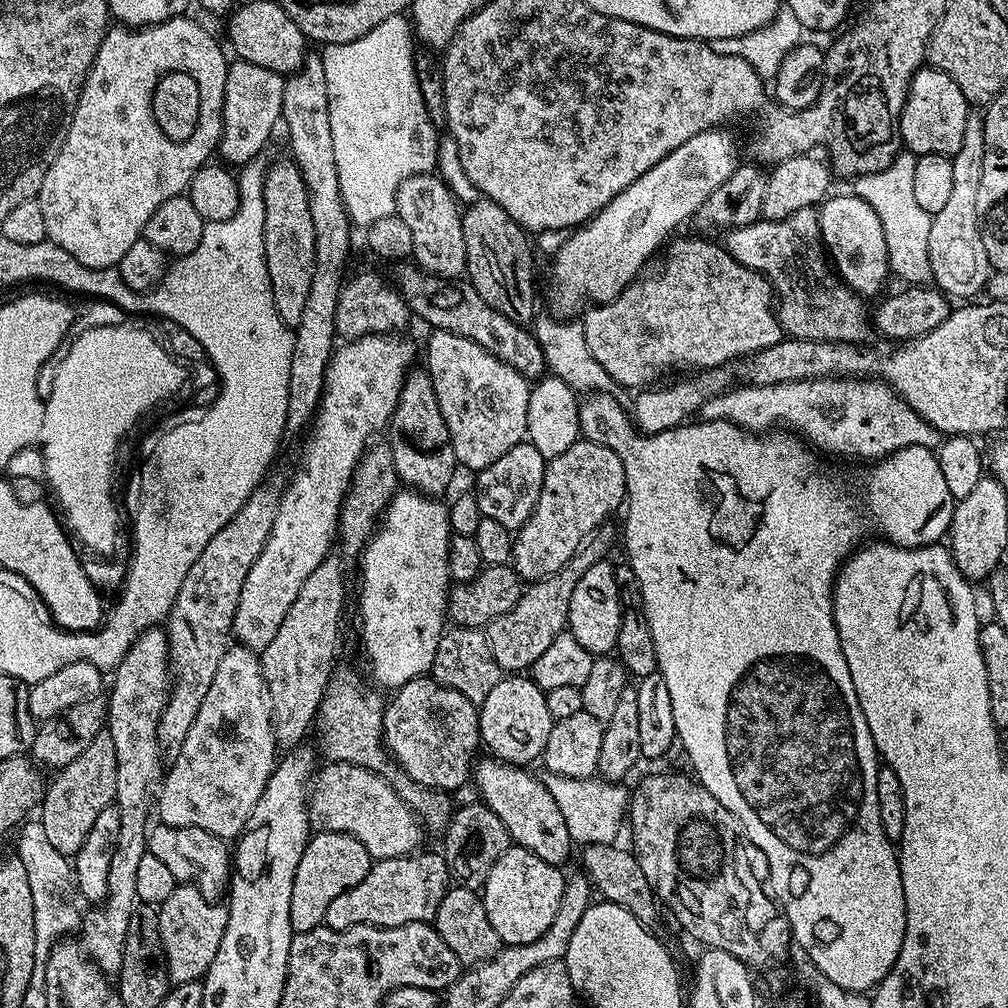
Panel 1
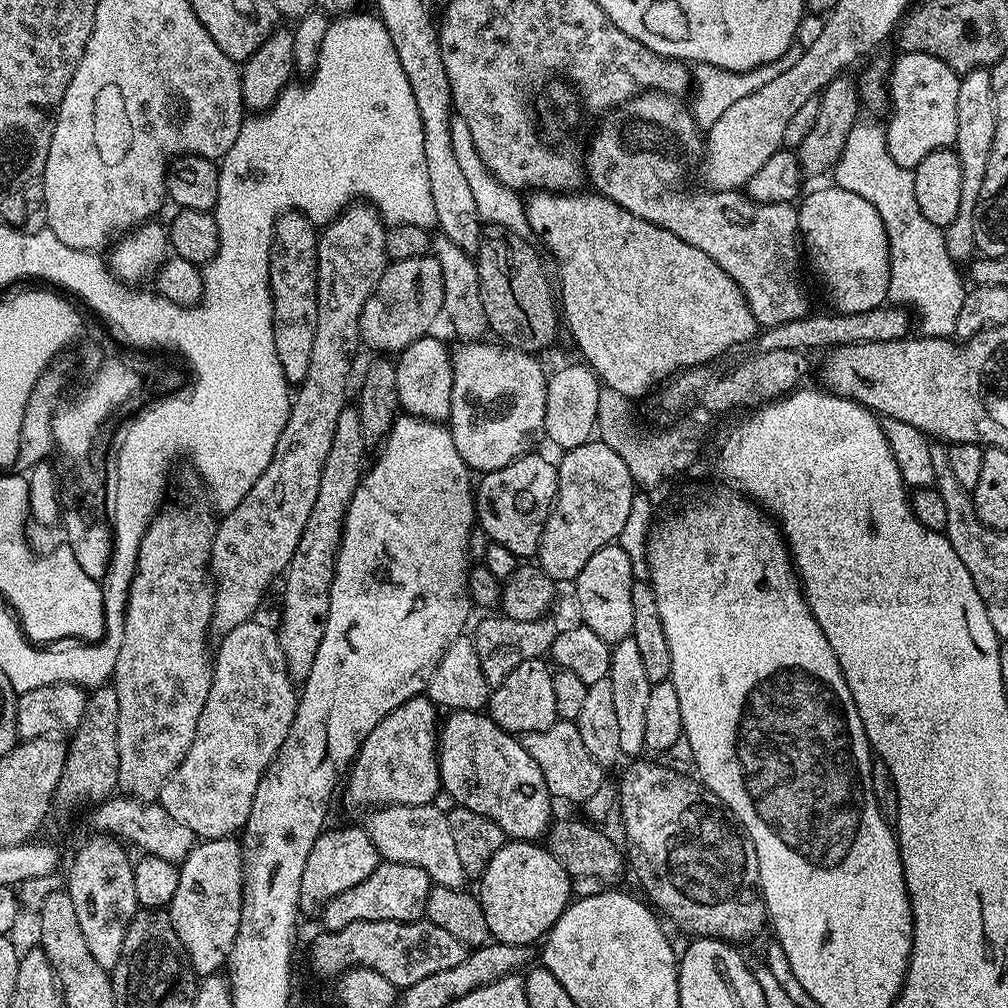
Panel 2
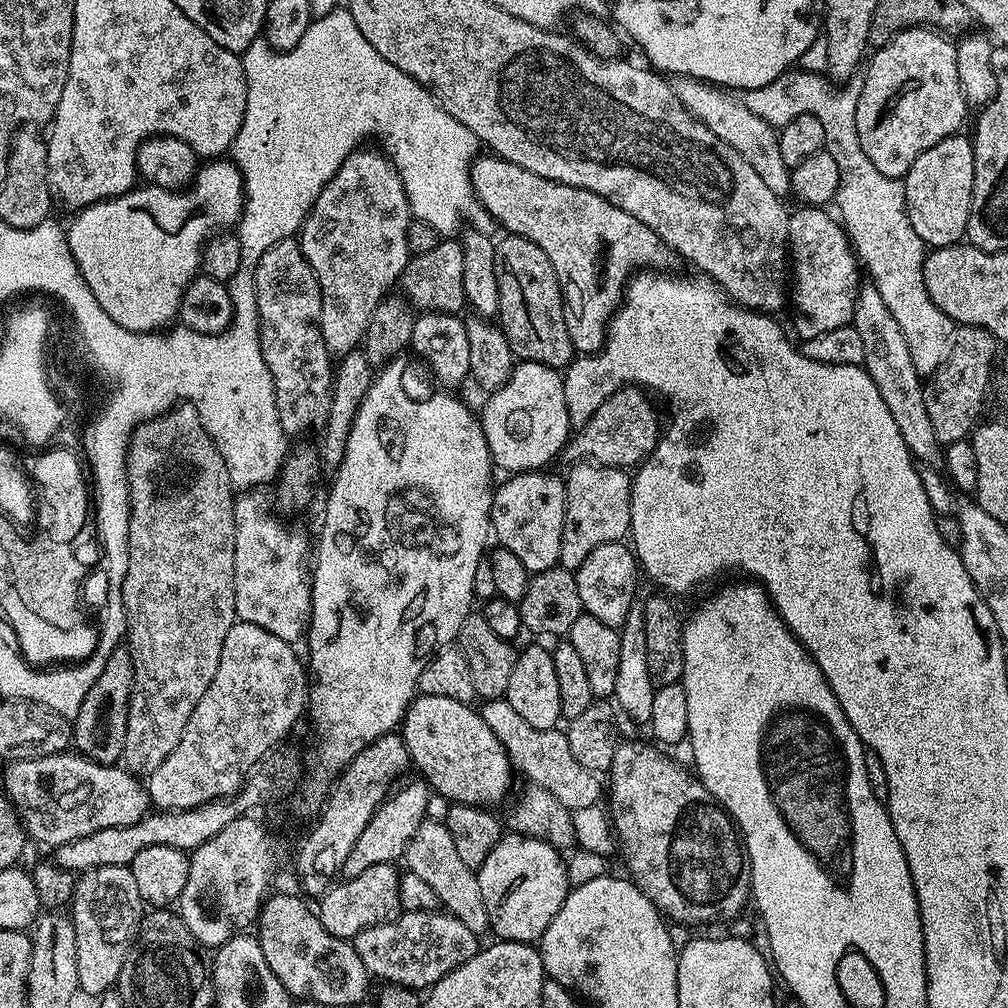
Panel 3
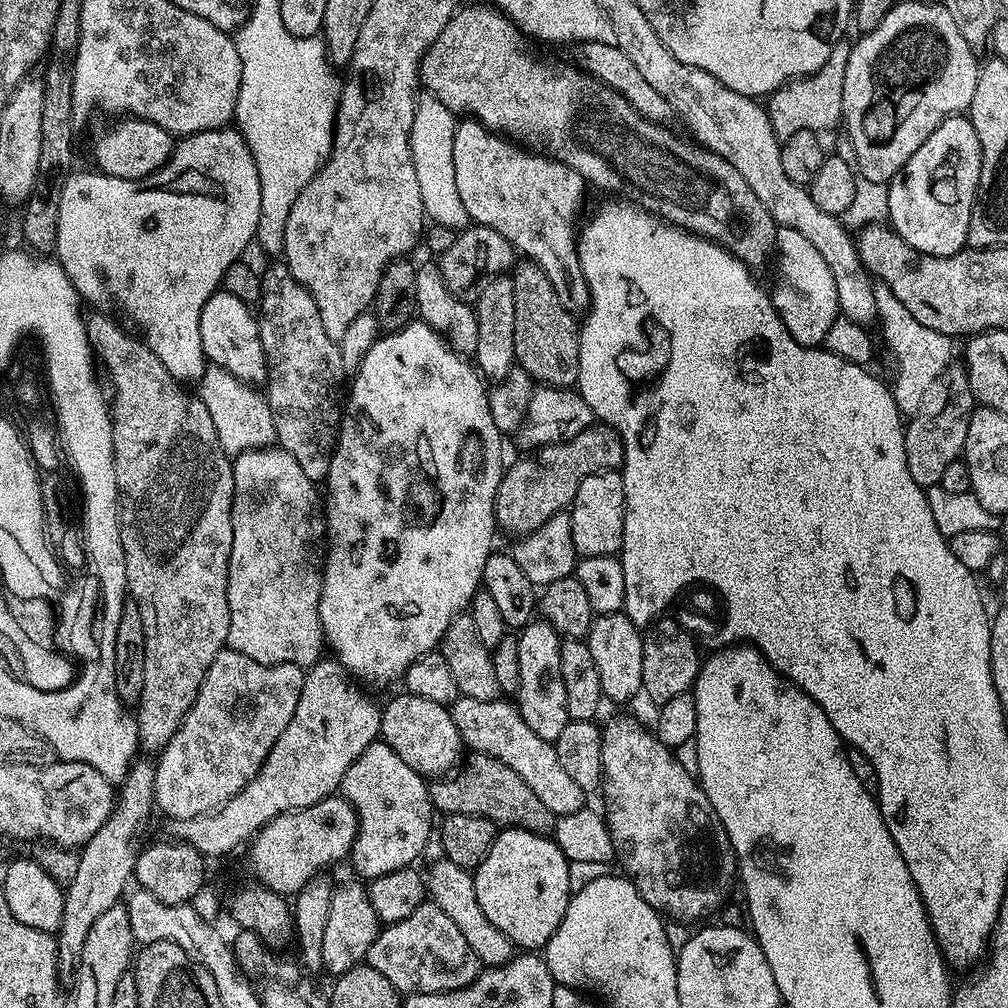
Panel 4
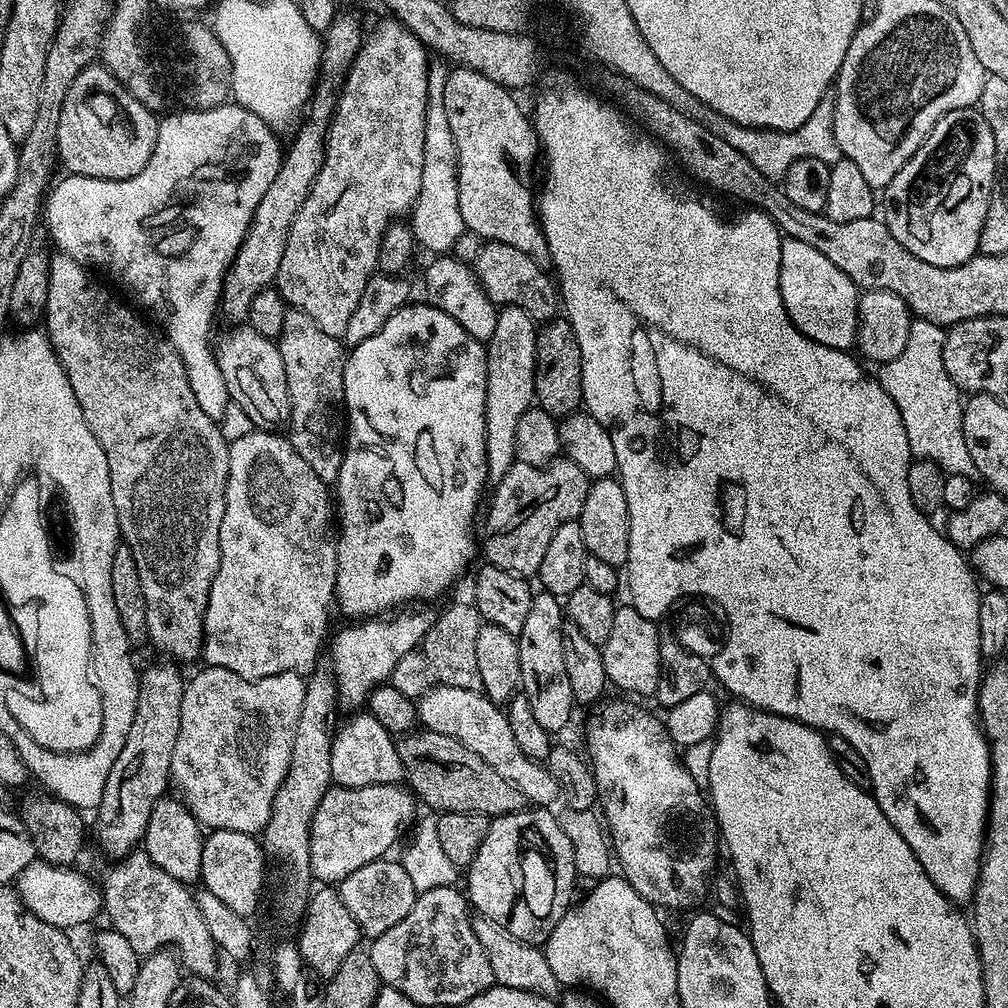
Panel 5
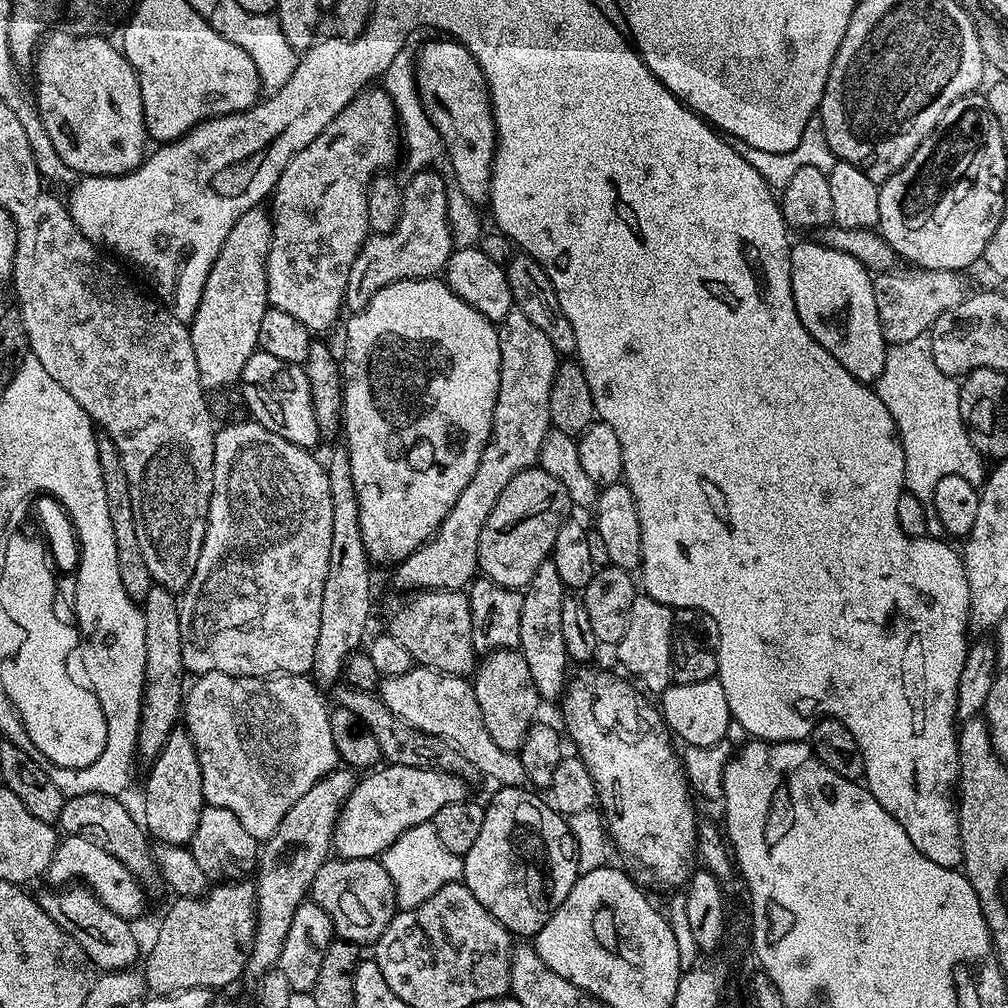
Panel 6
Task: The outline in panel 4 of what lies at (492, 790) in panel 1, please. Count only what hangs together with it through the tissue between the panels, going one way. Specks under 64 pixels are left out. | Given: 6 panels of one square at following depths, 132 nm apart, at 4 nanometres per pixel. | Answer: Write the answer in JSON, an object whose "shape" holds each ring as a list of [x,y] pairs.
{"shape":[[[407,690],[401,693],[401,696],[394,697],[388,705],[383,705],[380,713],[380,736],[383,743],[390,745],[394,754],[398,754],[402,762],[406,762],[406,766],[410,766],[425,778],[439,778],[451,773],[461,763],[462,753],[466,748],[464,740],[460,737],[458,726],[454,726],[451,711],[443,704],[432,702],[430,698],[416,696]]]}

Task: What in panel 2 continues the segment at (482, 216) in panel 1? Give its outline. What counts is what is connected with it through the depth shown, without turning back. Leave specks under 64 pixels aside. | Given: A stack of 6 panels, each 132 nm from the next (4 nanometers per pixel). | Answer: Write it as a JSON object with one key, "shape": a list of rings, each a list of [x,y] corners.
{"shape":[[[489,223],[487,227],[483,229],[480,246],[474,253],[474,259],[476,261],[476,269],[478,270],[478,278],[480,279],[480,293],[482,294],[482,306],[484,307],[484,313],[488,319],[488,327],[494,333],[497,332],[499,339],[503,341],[507,347],[516,348],[520,352],[531,352],[533,354],[540,354],[543,348],[548,348],[556,340],[556,320],[558,324],[558,312],[554,307],[554,292],[548,289],[548,280],[544,277],[544,268],[540,265],[540,256],[531,248],[530,245],[524,241],[525,237],[519,232],[512,232],[509,228],[502,228],[499,224]]]}

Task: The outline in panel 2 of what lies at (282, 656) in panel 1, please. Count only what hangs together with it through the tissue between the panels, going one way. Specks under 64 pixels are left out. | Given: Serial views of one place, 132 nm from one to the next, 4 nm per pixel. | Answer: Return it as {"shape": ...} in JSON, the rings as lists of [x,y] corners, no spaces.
{"shape":[[[345,406],[338,414],[334,438],[326,453],[326,463],[322,466],[322,479],[318,482],[318,498],[314,498],[314,510],[310,510],[302,538],[298,538],[298,546],[294,546],[294,554],[282,573],[284,609],[280,612],[280,628],[277,627],[275,633],[286,658],[288,675],[296,682],[302,682],[308,677],[310,666],[314,666],[314,654],[318,652],[318,642],[322,642],[324,619],[330,606],[328,591],[334,576],[336,552],[340,548],[344,515],[350,506],[350,498],[354,498],[354,490],[358,490],[360,478],[366,471],[364,451],[366,445],[358,410],[354,406]]]}

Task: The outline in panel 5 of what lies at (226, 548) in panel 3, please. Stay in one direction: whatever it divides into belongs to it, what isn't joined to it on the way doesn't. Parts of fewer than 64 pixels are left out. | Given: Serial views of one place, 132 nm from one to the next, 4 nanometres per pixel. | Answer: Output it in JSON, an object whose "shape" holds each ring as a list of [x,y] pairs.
{"shape":[[[57,251],[49,259],[48,265],[50,274],[48,275],[48,293],[46,294],[42,324],[66,370],[66,378],[74,390],[74,398],[78,398],[82,418],[86,418],[86,426],[90,426],[94,438],[98,438],[98,442],[106,454],[106,462],[110,470],[110,494],[114,498],[120,539],[126,546],[130,546],[130,550],[134,554],[134,562],[138,562],[138,574],[142,578],[142,594],[146,598],[148,640],[151,643],[156,643],[162,651],[169,652],[173,656],[169,656],[173,661],[199,661],[204,650],[204,615],[208,609],[210,586],[214,582],[214,574],[218,574],[218,562],[220,561],[220,527],[222,526],[222,514],[226,510],[226,482],[230,474],[230,458],[228,457],[230,442],[222,434],[219,423],[209,418],[203,412],[202,406],[198,406],[197,400],[194,399],[194,390],[190,386],[190,378],[186,374],[186,366],[182,362],[178,350],[174,350],[174,346],[168,341],[167,336],[157,331],[135,307],[127,308],[122,301],[115,300],[110,289],[103,288],[92,277],[95,275],[85,265],[79,264],[67,253]]]}

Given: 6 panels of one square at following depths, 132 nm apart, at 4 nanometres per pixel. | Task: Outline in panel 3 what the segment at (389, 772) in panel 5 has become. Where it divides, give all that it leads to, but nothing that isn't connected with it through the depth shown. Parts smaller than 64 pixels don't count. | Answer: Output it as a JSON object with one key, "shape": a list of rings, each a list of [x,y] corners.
{"shape":[[[416,778],[413,784],[408,784],[405,788],[399,788],[397,787],[381,804],[374,818],[370,818],[366,830],[362,830],[358,842],[354,842],[354,850],[350,850],[342,869],[345,877],[362,874],[362,870],[370,870],[370,866],[399,861],[399,856],[401,859],[407,853],[409,844],[417,835],[421,821],[426,818],[425,812],[430,789],[427,783],[420,778]]]}

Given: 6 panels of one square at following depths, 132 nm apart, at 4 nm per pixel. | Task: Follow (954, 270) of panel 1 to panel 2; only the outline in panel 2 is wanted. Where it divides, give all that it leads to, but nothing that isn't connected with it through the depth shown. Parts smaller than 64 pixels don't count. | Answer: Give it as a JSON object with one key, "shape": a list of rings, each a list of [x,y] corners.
{"shape":[[[976,68],[973,72],[963,73],[958,86],[958,134],[954,145],[958,162],[962,162],[962,202],[958,206],[958,214],[944,229],[946,250],[955,262],[971,261],[976,252],[974,206],[978,202],[978,194],[982,194],[982,182],[986,182],[986,162],[990,162],[995,129],[996,95],[992,89],[991,71]]]}

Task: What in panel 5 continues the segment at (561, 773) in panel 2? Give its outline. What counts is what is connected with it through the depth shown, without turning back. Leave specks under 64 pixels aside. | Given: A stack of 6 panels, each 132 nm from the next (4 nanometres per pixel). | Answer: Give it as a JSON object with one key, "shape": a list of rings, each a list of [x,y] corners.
{"shape":[[[437,683],[436,687],[431,688],[426,695],[420,697],[418,720],[427,731],[446,734],[450,738],[462,742],[462,746],[466,746],[466,750],[474,750],[474,754],[478,754],[478,758],[482,758],[482,762],[486,762],[486,766],[498,770],[498,774],[502,774],[502,778],[506,778],[506,782],[514,782],[514,786],[518,786],[518,790],[522,790],[525,801],[529,805],[552,806],[552,803],[558,800],[560,787],[558,782],[554,782],[554,774],[550,774],[550,770],[541,761],[531,760],[526,754],[522,754],[517,740],[514,739],[514,734],[510,731],[510,722],[502,711],[501,705],[495,704],[490,697],[484,695],[483,691],[458,690],[458,686]]]}

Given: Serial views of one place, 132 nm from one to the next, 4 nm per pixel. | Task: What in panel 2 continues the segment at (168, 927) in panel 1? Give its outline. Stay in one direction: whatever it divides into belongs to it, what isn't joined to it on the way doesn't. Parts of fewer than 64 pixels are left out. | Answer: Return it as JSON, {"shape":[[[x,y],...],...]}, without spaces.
{"shape":[[[239,839],[205,840],[190,850],[186,859],[178,865],[180,877],[178,890],[167,906],[168,917],[182,942],[184,953],[197,977],[216,973],[227,965],[228,952],[238,934],[238,922],[242,918],[242,894],[244,893],[244,858]]]}

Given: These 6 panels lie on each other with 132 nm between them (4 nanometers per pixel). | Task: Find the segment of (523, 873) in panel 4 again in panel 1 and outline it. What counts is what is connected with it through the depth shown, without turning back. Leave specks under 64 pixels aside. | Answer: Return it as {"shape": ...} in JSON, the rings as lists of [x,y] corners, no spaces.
{"shape":[[[509,846],[506,854],[494,862],[494,870],[490,870],[490,878],[486,878],[482,895],[486,918],[490,918],[490,926],[494,926],[501,945],[534,942],[550,930],[550,922],[554,922],[554,914],[558,914],[564,893],[566,876],[560,872],[563,871],[557,865],[542,862],[538,854],[515,846]]]}

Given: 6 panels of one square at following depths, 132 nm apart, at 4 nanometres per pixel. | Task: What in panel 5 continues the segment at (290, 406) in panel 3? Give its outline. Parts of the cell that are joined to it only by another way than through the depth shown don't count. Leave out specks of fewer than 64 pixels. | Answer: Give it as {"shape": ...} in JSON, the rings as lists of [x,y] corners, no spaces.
{"shape":[[[289,308],[282,334],[278,337],[282,366],[286,366],[286,386],[290,390],[290,414],[286,425],[287,439],[302,454],[310,470],[326,485],[335,485],[342,470],[342,437],[346,428],[344,406],[344,361],[346,348],[337,337],[326,334],[310,314]]]}

